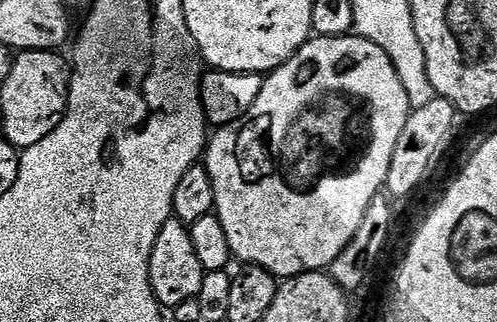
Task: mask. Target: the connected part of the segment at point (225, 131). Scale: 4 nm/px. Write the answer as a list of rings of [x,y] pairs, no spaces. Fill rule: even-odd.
[[[315,35],[307,40],[289,60],[281,63],[281,67],[271,70],[264,76],[263,86],[257,99],[253,99],[249,111],[245,111],[241,119],[228,125],[220,125],[210,134],[205,150],[205,164],[215,192],[213,212],[219,218],[221,227],[225,229],[225,239],[229,241],[232,258],[248,265],[259,265],[263,269],[268,269],[279,279],[295,277],[301,273],[312,273],[315,270],[326,270],[354,236],[356,229],[362,223],[366,209],[380,196],[393,159],[393,147],[397,147],[401,127],[405,127],[411,110],[407,92],[397,75],[395,64],[375,43],[358,35],[346,37]]]

